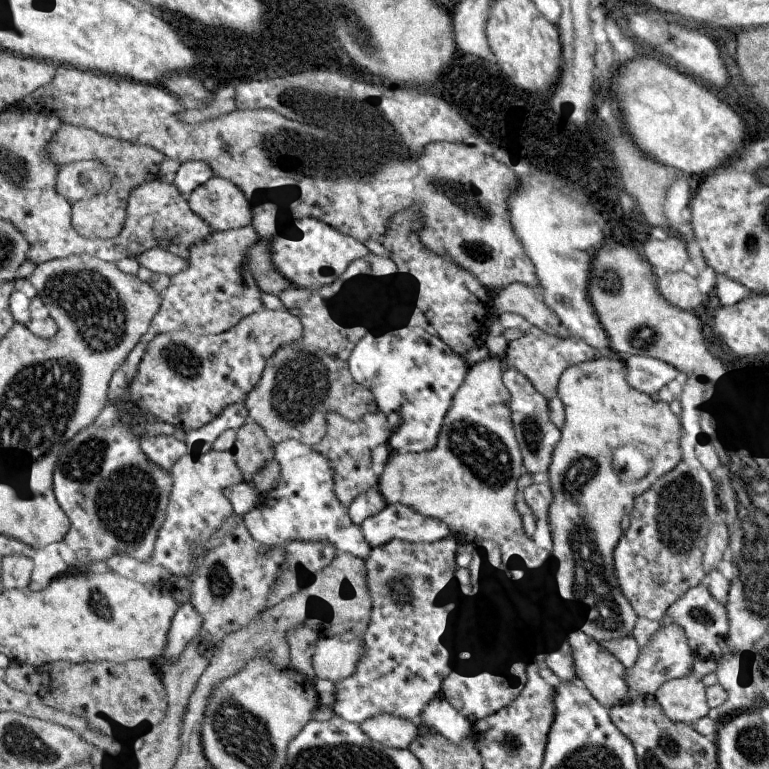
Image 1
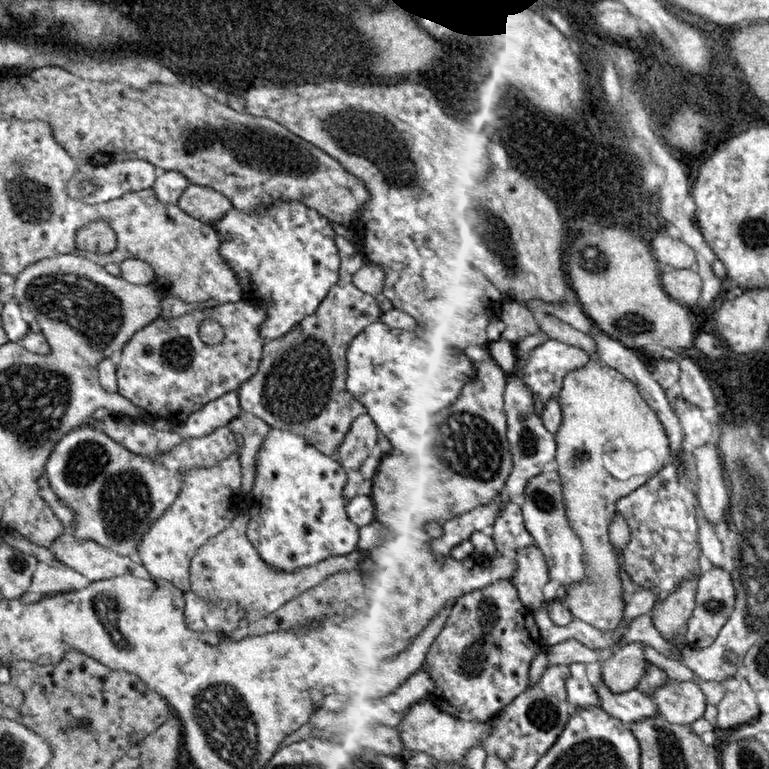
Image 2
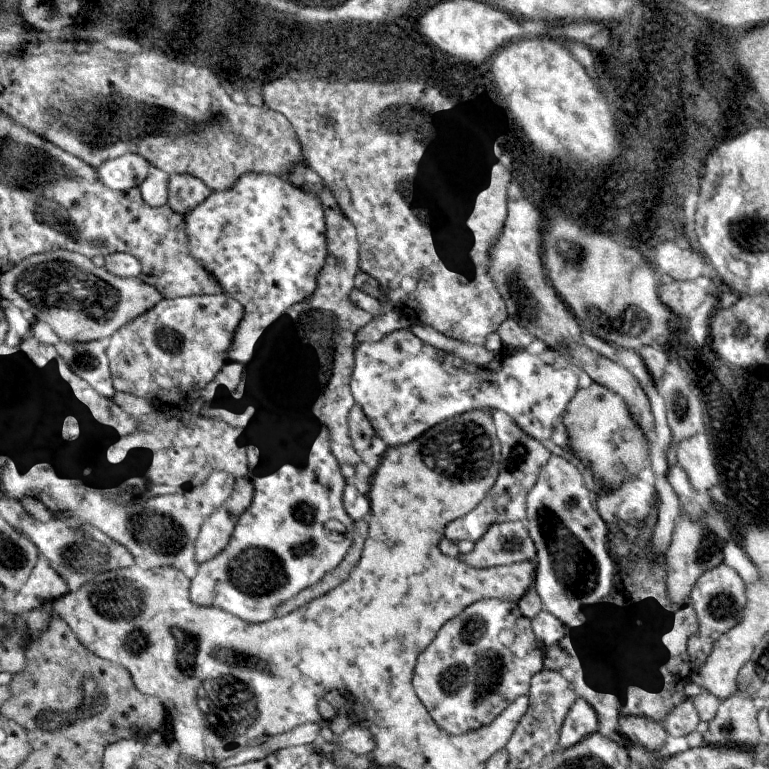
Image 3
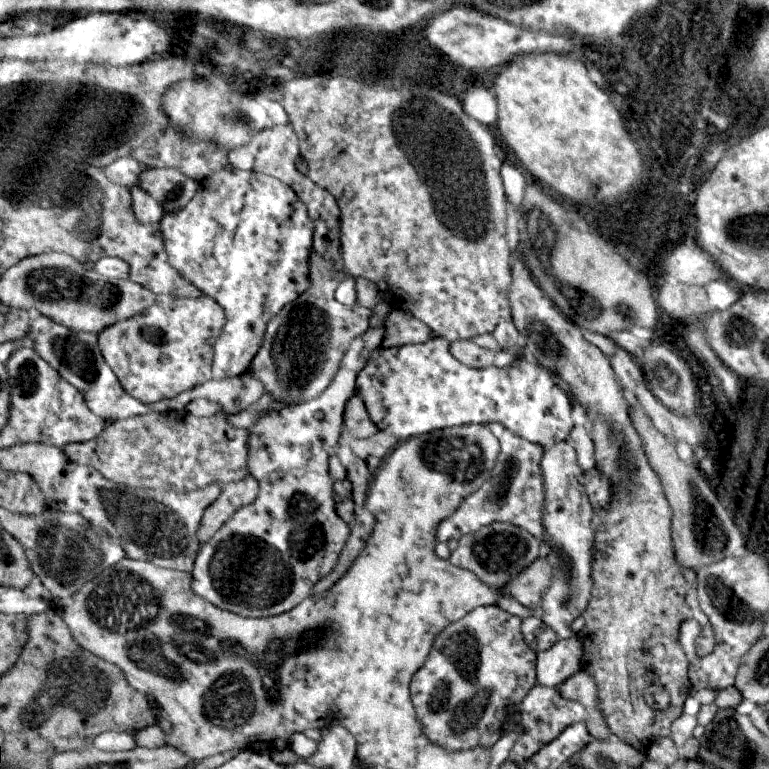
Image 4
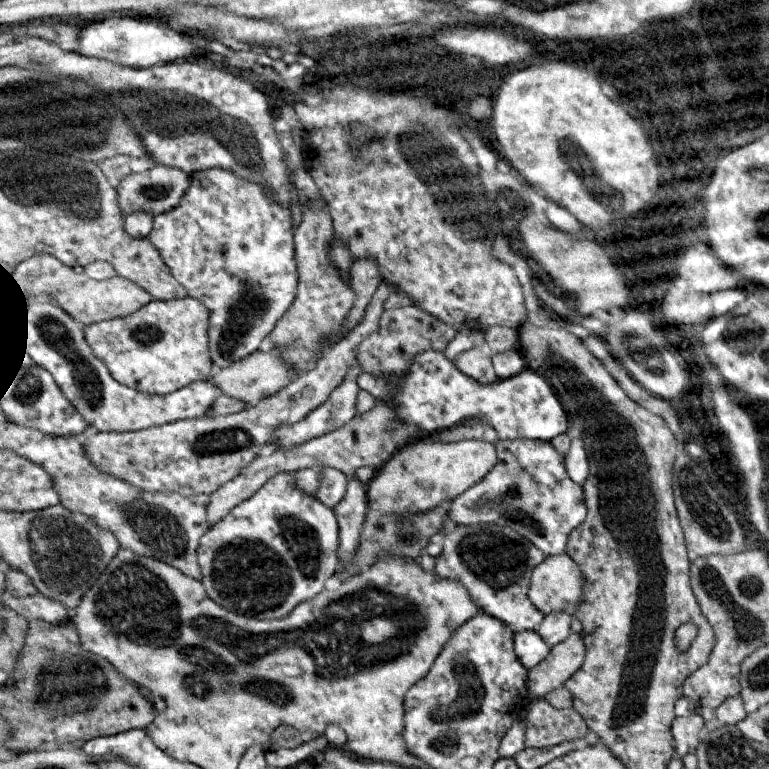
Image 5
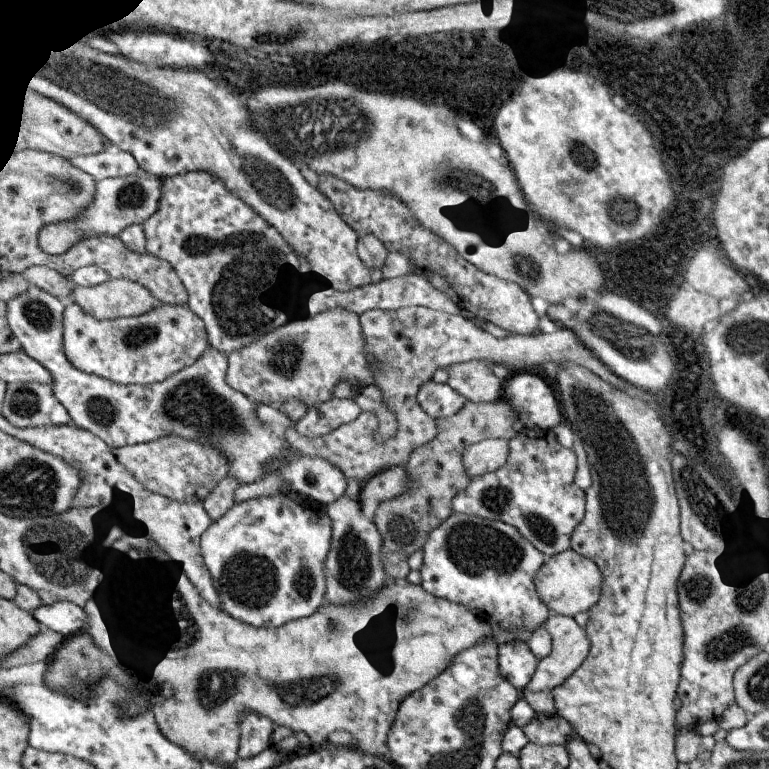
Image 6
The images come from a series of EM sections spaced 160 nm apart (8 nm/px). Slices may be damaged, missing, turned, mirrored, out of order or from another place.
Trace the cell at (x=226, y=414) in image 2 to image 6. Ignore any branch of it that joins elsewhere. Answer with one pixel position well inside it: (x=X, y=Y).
(x=242, y=280)

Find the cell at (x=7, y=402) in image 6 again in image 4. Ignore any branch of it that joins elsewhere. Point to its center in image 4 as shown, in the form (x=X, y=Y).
(x=46, y=408)

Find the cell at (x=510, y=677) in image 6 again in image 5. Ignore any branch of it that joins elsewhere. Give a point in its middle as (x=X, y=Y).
(x=531, y=649)

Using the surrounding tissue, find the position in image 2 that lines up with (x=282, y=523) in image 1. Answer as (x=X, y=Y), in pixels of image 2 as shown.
(x=280, y=530)

